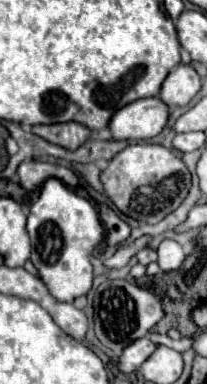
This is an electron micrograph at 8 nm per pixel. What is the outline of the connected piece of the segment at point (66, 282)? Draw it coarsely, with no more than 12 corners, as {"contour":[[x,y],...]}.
{"contour":[[50,178],[30,208],[30,260],[58,302],[86,296],[96,208]]}

